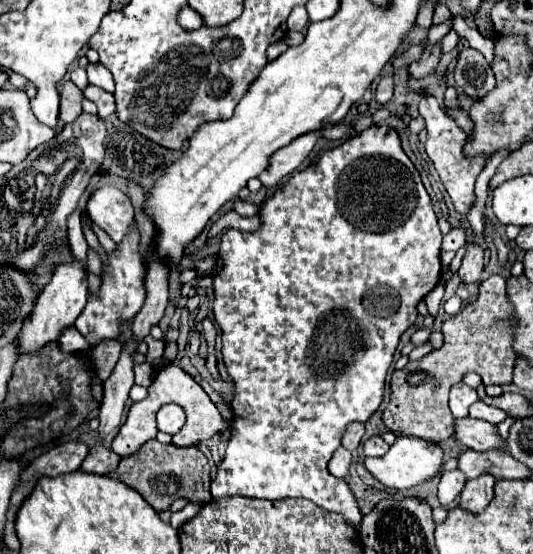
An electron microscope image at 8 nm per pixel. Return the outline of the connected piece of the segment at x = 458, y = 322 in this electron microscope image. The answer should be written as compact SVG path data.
M501 275L487 277L479 287L477 299L467 303L457 315L443 321L443 347L393 373L391 399L383 411L383 425L397 435L425 437L437 443L449 439L455 431L453 415L447 405L451 385L459 383L469 371L477 371L485 379L485 385L507 385L513 381L517 355L511 347L511 329L513 307L505 297L505 279Z

